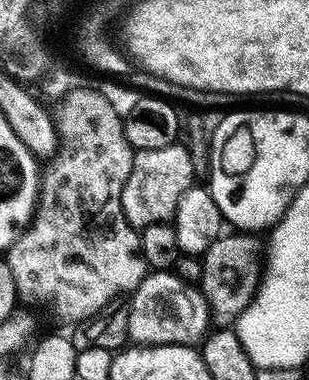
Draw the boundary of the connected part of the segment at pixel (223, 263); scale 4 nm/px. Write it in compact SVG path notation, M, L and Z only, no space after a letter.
M238 234L229 235L213 240L209 249L203 252L203 275L197 284L198 290L203 292L207 302L210 322L219 329L230 328L238 320L240 313L251 303L257 286L257 271L254 271L255 263L251 260L251 243L247 240L250 238L240 237Z

